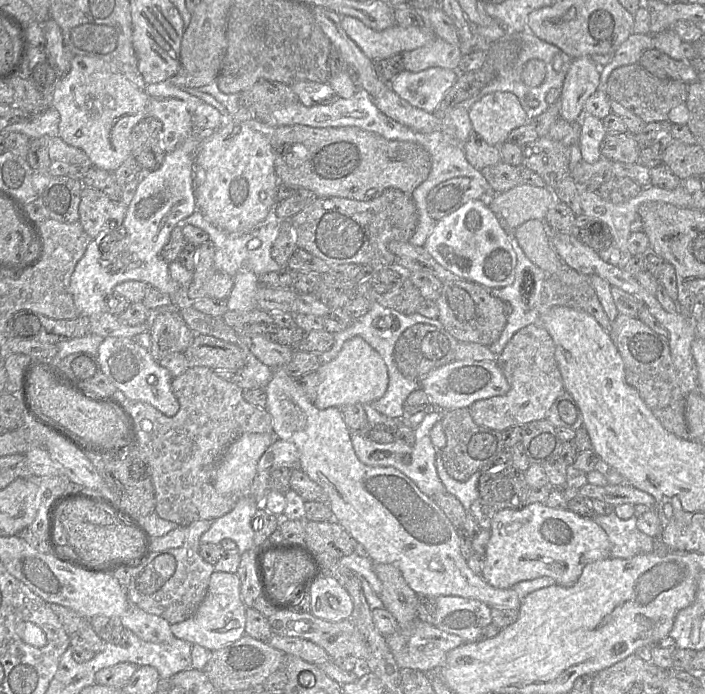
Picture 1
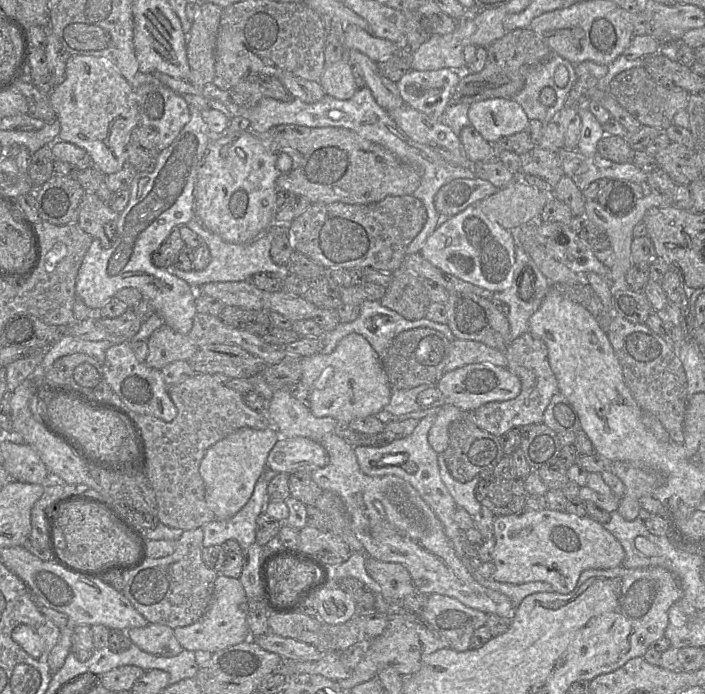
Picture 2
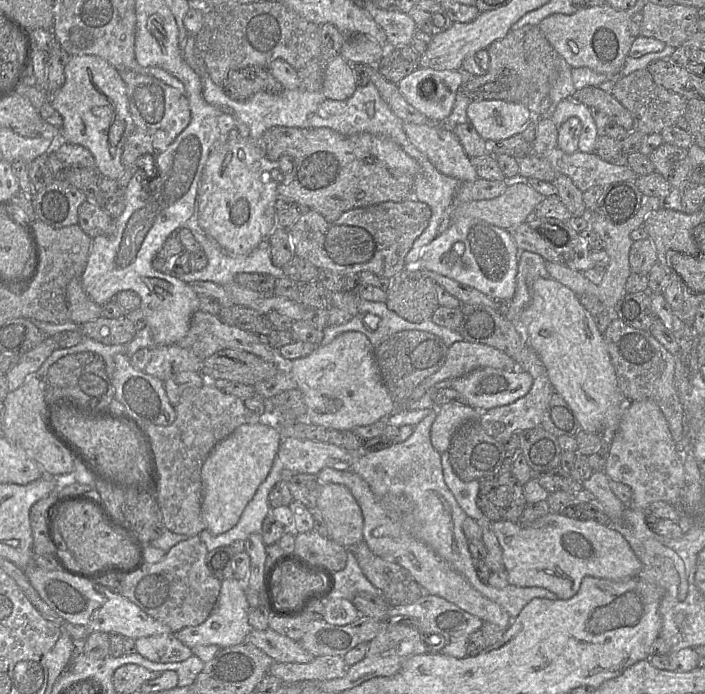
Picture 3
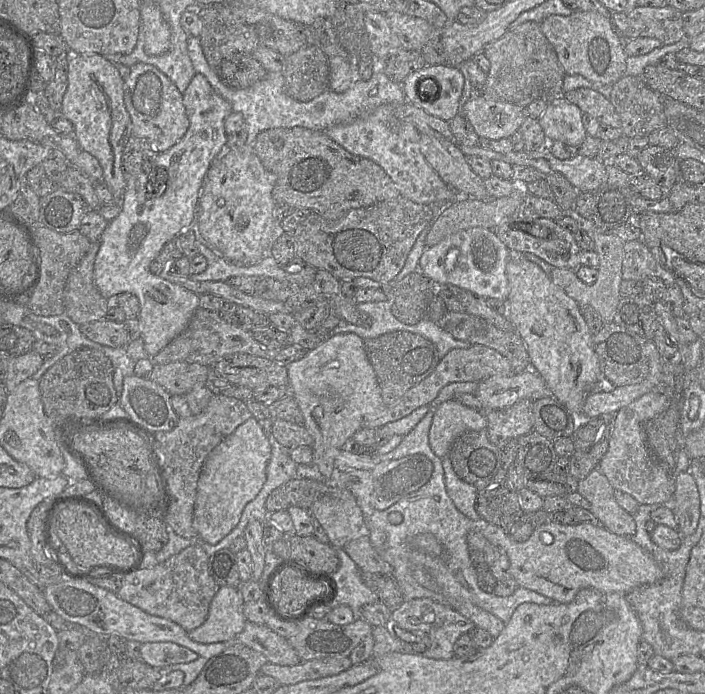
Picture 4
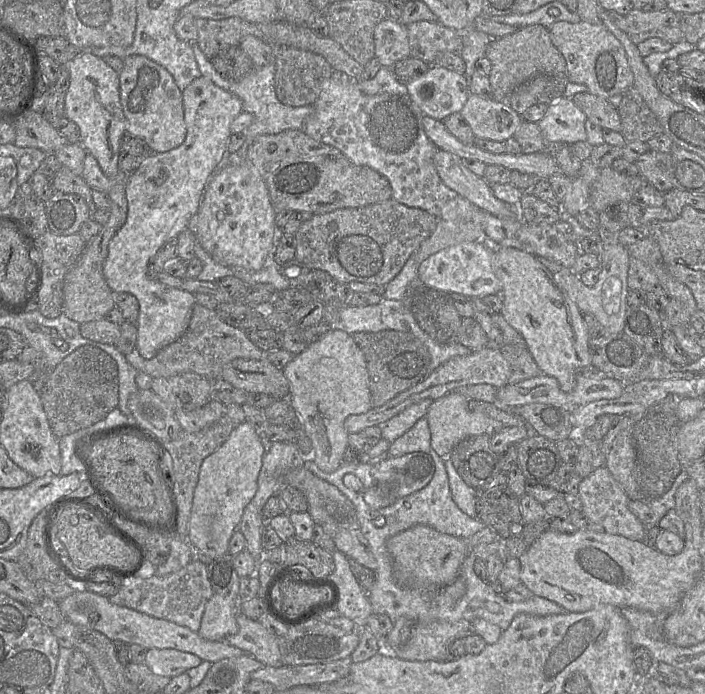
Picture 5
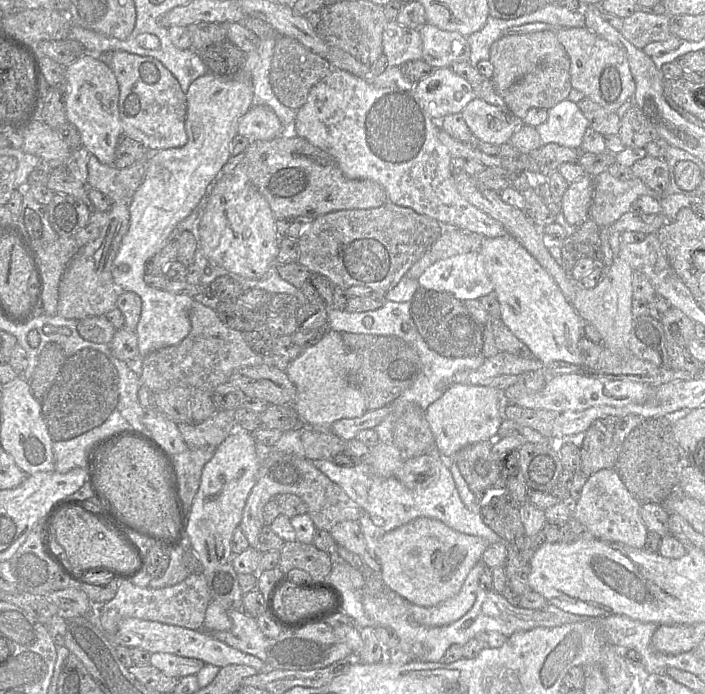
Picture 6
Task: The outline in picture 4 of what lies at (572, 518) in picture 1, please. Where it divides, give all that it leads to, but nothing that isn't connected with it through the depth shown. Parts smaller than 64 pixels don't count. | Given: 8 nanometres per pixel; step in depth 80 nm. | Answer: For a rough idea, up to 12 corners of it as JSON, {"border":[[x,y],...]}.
{"border":[[489,523],[519,587],[572,602],[664,577],[632,537],[548,523],[525,542]]}

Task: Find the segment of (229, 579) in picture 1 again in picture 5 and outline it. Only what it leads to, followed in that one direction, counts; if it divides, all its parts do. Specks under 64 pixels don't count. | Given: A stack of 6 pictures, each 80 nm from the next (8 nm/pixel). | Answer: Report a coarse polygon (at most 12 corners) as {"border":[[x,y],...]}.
{"border":[[213,594],[198,634],[222,641],[238,632],[239,599]]}

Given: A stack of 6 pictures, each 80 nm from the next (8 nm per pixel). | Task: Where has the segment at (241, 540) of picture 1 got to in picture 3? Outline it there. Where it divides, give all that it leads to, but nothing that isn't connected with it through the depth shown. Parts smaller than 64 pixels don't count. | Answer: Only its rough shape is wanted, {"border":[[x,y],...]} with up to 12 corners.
{"border":[[276,458],[238,523],[221,535],[199,534],[207,551],[260,533],[269,515],[268,496],[294,473]]}

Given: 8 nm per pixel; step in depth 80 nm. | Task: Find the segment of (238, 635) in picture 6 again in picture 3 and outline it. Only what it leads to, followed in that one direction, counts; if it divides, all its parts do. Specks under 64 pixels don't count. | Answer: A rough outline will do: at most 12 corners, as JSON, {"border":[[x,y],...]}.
{"border":[[270,628],[251,629],[245,642],[274,662],[315,658],[298,641]]}

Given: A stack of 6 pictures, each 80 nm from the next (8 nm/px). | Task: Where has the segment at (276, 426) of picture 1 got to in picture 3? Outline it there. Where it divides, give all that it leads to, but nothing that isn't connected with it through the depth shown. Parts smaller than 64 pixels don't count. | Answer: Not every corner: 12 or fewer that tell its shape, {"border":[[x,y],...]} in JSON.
{"border":[[325,468],[359,504],[363,541],[430,595],[500,628],[511,617],[410,532],[415,504]]}

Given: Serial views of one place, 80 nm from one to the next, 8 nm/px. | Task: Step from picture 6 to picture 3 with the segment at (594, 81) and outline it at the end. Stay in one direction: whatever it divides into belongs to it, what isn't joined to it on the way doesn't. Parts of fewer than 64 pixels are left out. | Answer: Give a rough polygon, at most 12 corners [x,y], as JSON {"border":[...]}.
{"border":[[601,3],[538,27],[571,66],[623,68],[629,15]]}

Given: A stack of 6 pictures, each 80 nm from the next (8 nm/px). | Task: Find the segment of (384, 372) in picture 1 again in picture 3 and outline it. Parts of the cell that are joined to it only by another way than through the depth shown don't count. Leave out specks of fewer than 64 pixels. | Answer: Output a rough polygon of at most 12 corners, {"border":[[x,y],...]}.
{"border":[[344,332],[282,364],[306,420],[352,431],[399,408],[373,346]]}

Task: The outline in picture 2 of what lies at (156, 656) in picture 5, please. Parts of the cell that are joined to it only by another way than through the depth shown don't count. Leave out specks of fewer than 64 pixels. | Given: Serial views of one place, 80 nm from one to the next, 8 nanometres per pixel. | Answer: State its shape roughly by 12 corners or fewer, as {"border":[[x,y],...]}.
{"border":[[149,623],[127,636],[141,650],[162,657],[182,652],[174,630]]}

